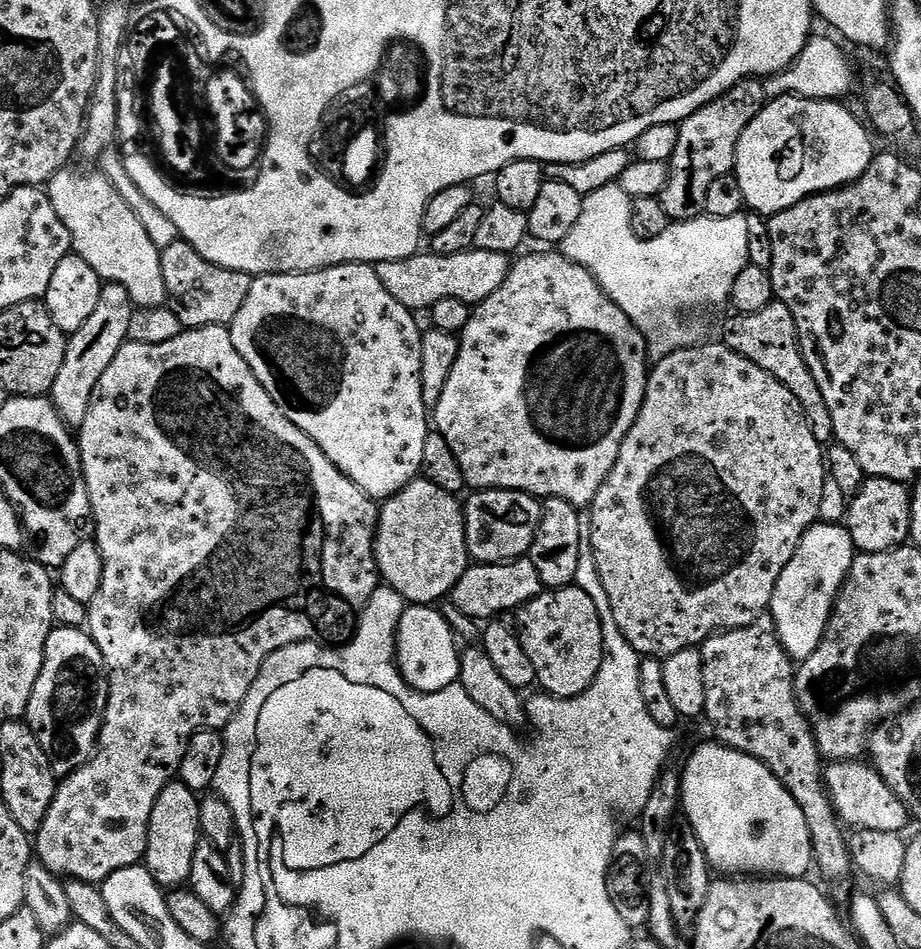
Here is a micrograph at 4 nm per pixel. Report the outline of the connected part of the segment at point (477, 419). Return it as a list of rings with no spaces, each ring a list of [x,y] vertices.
[[[540,251],[544,252],[536,252],[533,256],[521,255],[519,257],[521,260],[517,264],[515,261],[509,267],[506,282],[502,282],[502,286],[498,286],[498,290],[494,290],[494,294],[490,294],[490,298],[486,298],[482,303],[473,307],[470,322],[466,322],[464,331],[459,333],[460,349],[458,350],[458,362],[454,362],[454,370],[450,370],[450,379],[446,382],[446,390],[442,390],[442,398],[438,398],[438,406],[434,409],[434,428],[435,431],[442,434],[442,438],[446,438],[446,442],[450,442],[450,450],[454,450],[454,458],[458,458],[458,466],[462,466],[464,482],[469,489],[505,488],[506,490],[514,490],[515,492],[525,492],[537,498],[547,498],[550,496],[554,498],[566,498],[566,502],[570,502],[575,508],[584,510],[591,505],[592,499],[595,498],[598,490],[602,486],[602,482],[606,482],[610,470],[614,470],[614,462],[618,462],[618,450],[622,450],[622,442],[626,438],[626,434],[630,434],[630,426],[634,426],[634,422],[638,418],[638,410],[642,410],[642,402],[646,394],[646,386],[648,385],[650,357],[648,347],[644,341],[644,335],[640,333],[638,326],[634,326],[634,322],[630,322],[630,318],[626,318],[626,314],[622,314],[622,310],[618,305],[606,295],[600,283],[592,277],[590,270],[586,270],[582,266],[570,262],[559,251]]]

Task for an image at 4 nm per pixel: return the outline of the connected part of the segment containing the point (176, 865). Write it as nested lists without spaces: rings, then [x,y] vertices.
[[[177,778],[164,787],[162,794],[158,794],[158,802],[154,802],[154,810],[150,810],[148,841],[142,863],[165,890],[175,890],[188,884],[190,862],[194,862],[194,850],[202,839],[200,801],[201,797]]]

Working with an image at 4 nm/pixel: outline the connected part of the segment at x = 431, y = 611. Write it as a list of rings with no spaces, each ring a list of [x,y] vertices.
[[[413,604],[405,607],[396,631],[396,664],[404,681],[419,692],[446,690],[460,679],[460,653],[456,636],[439,607]]]

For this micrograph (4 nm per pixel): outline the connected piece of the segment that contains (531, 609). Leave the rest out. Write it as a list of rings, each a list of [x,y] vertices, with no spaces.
[[[575,586],[545,590],[535,596],[529,604],[525,604],[523,608],[519,609],[519,616],[520,641],[530,662],[534,662],[536,684],[544,687],[541,689],[547,695],[558,696],[562,700],[569,700],[571,696],[581,696],[594,682],[606,651],[606,637],[600,622],[598,606],[594,606],[594,598],[590,598],[590,594],[586,594],[586,590]]]

